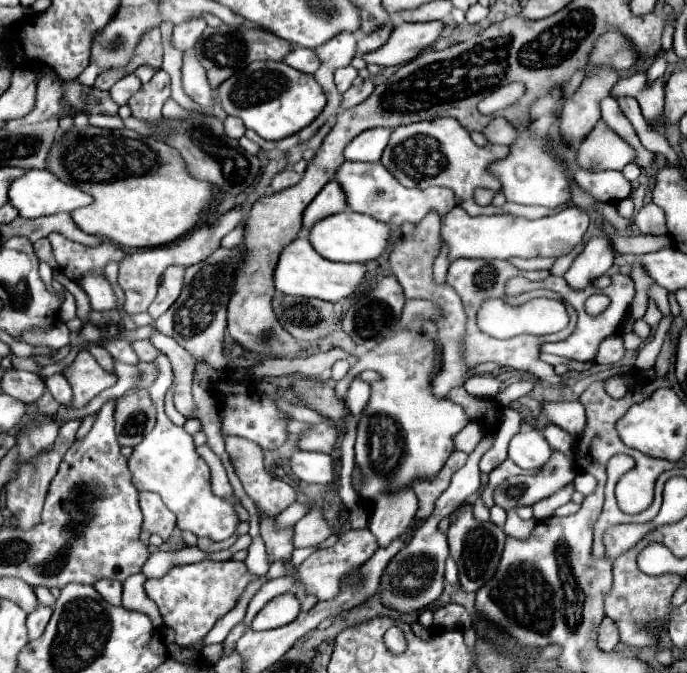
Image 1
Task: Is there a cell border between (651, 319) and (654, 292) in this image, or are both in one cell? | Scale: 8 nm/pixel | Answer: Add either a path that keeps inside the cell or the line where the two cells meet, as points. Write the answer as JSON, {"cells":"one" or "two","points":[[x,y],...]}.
{"cells":"two","points":[[649,300],[654,300],[656,302],[656,305],[660,308],[660,311],[663,313],[663,316]]}

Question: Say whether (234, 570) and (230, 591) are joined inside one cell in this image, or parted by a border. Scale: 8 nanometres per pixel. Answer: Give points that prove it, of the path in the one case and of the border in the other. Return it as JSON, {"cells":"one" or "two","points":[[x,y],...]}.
{"cells":"one","points":[[230,581]]}

